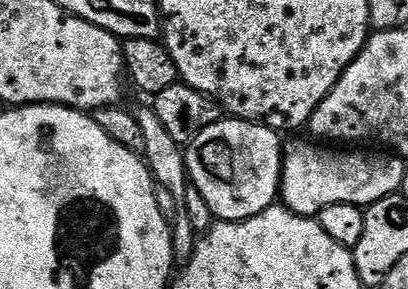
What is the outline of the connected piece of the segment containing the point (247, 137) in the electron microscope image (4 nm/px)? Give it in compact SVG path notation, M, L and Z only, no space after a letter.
M222 118L214 126L197 133L187 145L184 152L187 176L191 185L201 192L215 219L242 221L258 215L277 201L281 189L283 149L283 139L275 129L256 121Z

